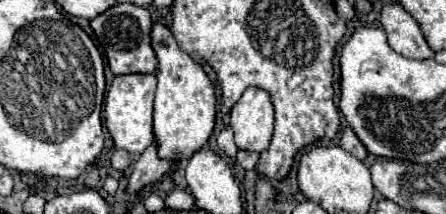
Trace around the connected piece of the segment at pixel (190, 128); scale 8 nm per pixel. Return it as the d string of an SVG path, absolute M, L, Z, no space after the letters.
M155 23L151 29L151 47L159 61L157 71L157 93L155 93L155 113L153 131L159 143L159 157L163 159L187 159L199 151L213 133L217 115L217 95L215 87L205 73L203 65L191 59L175 41L169 27Z

